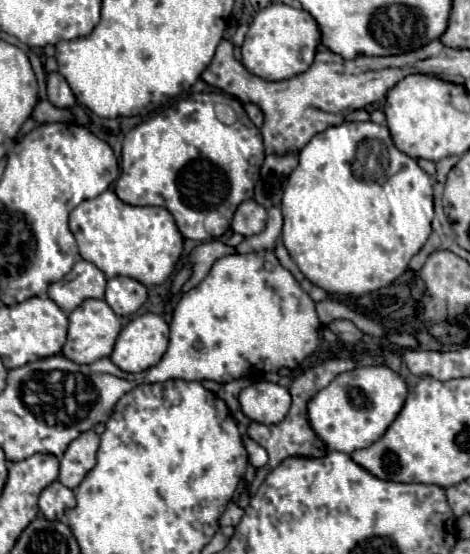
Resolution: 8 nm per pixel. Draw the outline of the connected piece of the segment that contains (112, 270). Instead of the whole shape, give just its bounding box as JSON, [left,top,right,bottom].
[70,191,184,285]

